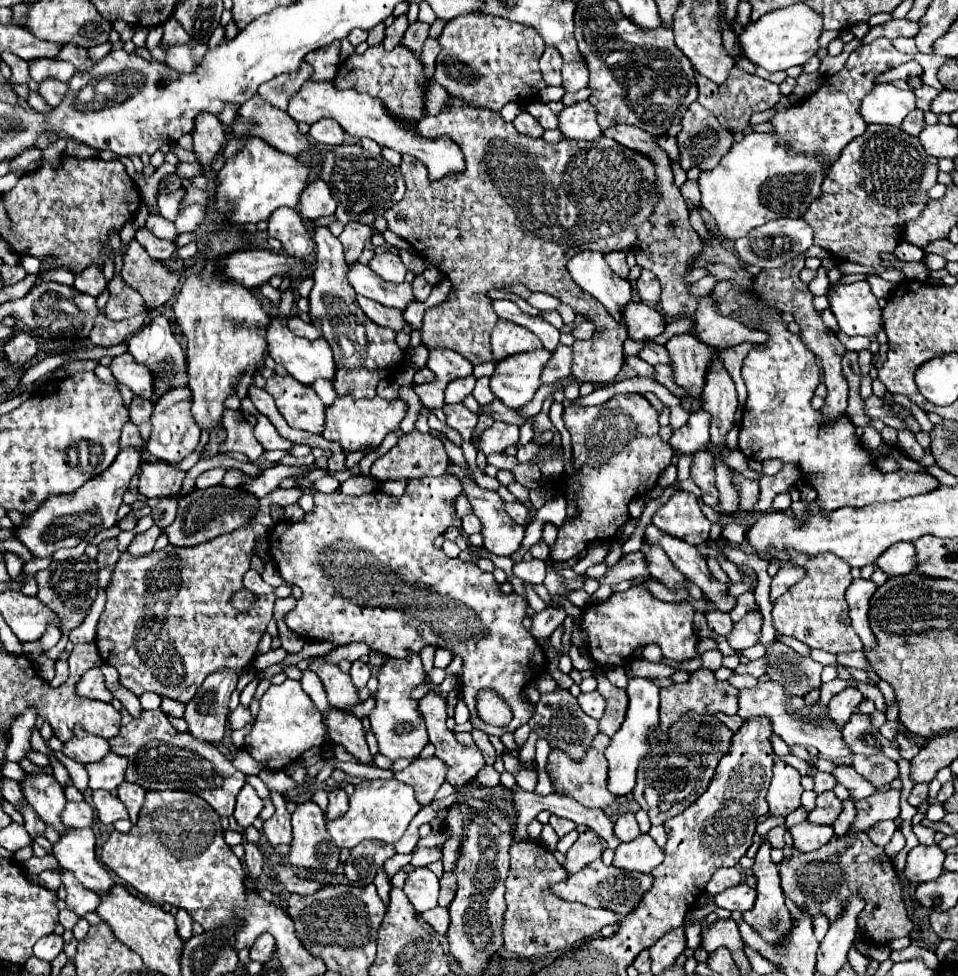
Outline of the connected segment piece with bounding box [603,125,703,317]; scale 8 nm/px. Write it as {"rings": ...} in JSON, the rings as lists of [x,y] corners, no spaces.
{"rings":[[[615,125],[611,129],[603,131],[605,137],[615,139],[617,143],[635,149],[639,153],[645,153],[647,157],[651,157],[655,161],[657,167],[657,187],[661,193],[661,201],[655,207],[655,213],[649,217],[649,221],[645,221],[639,229],[637,229],[637,243],[631,247],[631,251],[637,257],[637,263],[643,269],[649,269],[657,275],[657,279],[661,281],[661,309],[669,315],[669,317],[677,317],[677,315],[689,315],[693,317],[697,307],[699,307],[699,297],[695,297],[689,289],[693,283],[687,283],[687,273],[693,271],[693,261],[699,259],[701,251],[703,251],[703,243],[701,237],[695,233],[695,229],[689,223],[689,211],[687,205],[679,193],[679,189],[673,185],[673,173],[671,173],[671,161],[669,155],[657,145],[655,137],[649,135],[647,131],[639,129],[637,125]]]}

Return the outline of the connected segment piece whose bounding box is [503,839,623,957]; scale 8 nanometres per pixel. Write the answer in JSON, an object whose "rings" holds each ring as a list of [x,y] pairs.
{"rings":[[[531,839],[527,841],[513,841],[511,845],[511,867],[505,879],[505,903],[507,903],[507,911],[503,913],[503,947],[511,953],[523,955],[523,957],[533,957],[533,955],[547,955],[559,949],[569,949],[577,943],[583,943],[591,937],[595,937],[605,925],[619,925],[621,923],[621,915],[605,909],[605,907],[587,907],[583,903],[573,903],[573,901],[563,901],[561,897],[555,897],[551,893],[551,885],[559,883],[559,881],[567,881],[569,873],[557,863],[557,859],[553,857],[553,853],[549,849],[545,849],[543,843],[535,843]]]}

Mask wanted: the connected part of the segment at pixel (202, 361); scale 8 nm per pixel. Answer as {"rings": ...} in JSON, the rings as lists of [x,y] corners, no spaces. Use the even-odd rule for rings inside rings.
{"rings":[[[207,265],[205,279],[191,277],[181,285],[173,311],[187,337],[187,373],[189,389],[193,393],[193,417],[201,431],[211,433],[213,429],[223,429],[221,419],[227,397],[235,395],[237,383],[247,367],[257,367],[265,359],[267,345],[261,329],[269,323],[269,317],[249,289],[215,279],[213,265]],[[235,323],[239,323],[241,329],[235,329]]]}

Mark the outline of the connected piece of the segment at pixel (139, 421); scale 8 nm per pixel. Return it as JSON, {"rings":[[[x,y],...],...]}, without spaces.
{"rings":[[[133,397],[131,405],[129,405],[129,419],[139,427],[143,443],[147,443],[151,437],[151,421],[149,421],[151,413],[153,413],[153,403],[149,399]]]}

